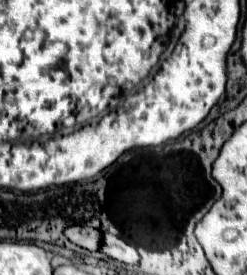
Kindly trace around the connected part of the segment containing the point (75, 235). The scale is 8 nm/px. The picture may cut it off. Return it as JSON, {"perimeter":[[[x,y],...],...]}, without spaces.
{"perimeter":[[[74,225],[66,229],[66,235],[72,243],[88,249],[88,251],[100,251],[100,229],[94,227],[86,227],[86,225]]]}

